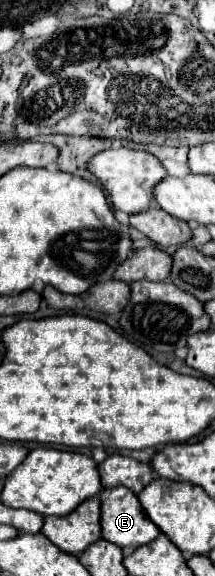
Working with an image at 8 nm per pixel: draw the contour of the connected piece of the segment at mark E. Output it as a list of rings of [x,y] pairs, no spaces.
[[[113,487],[113,489],[103,489],[99,495],[101,499],[101,527],[103,527],[103,539],[119,545],[121,549],[137,549],[141,545],[151,543],[157,539],[161,529],[145,515],[139,497],[129,491],[127,487]]]

